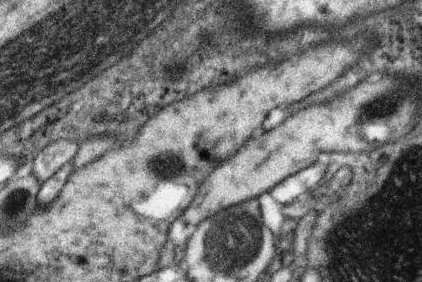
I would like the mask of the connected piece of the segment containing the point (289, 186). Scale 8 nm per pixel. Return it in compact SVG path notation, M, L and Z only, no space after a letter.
M310 164L310 166L300 169L297 173L285 178L280 184L272 188L269 193L278 204L286 204L296 200L300 194L306 190L314 188L320 178L324 176L326 166L324 164Z

